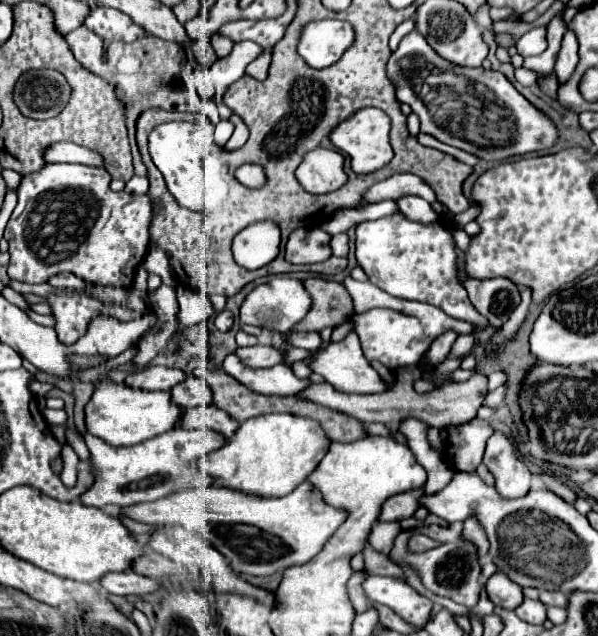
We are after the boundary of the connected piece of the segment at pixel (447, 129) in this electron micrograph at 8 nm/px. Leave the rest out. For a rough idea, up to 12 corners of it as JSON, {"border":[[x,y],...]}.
{"border":[[411,31],[387,63],[421,133],[499,163],[555,125],[501,71]]}

